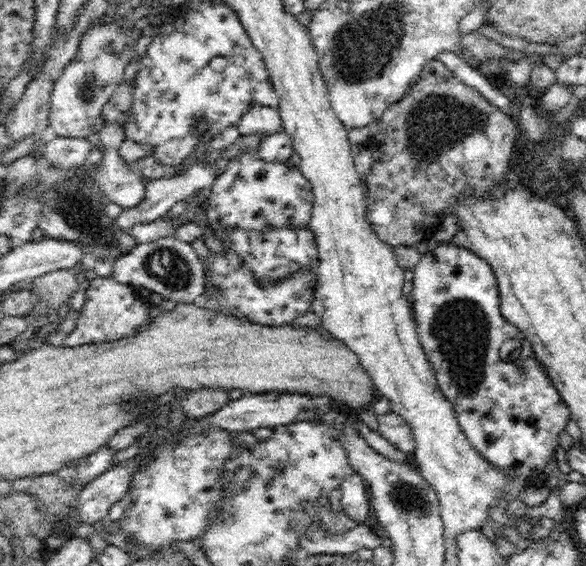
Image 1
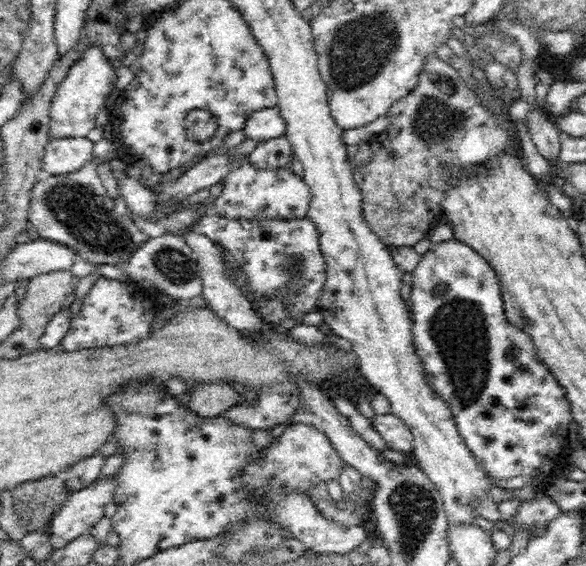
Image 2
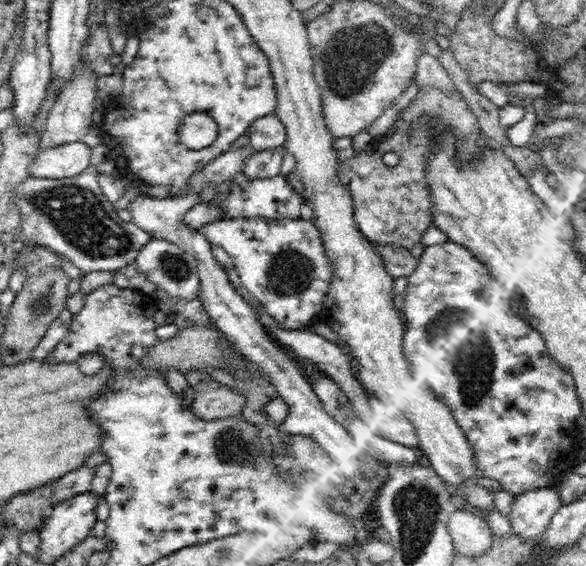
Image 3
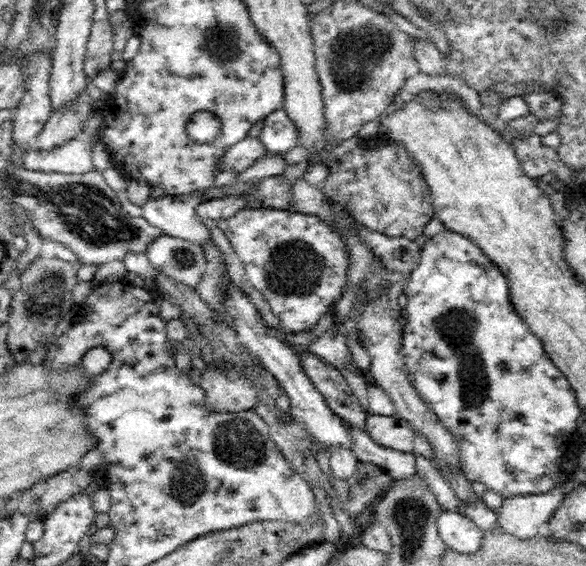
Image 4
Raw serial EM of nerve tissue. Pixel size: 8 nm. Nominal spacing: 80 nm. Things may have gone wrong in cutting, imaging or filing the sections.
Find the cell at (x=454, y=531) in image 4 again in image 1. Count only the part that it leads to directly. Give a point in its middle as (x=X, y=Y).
(x=478, y=558)

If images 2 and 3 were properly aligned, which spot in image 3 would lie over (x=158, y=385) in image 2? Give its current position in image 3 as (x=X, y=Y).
(x=154, y=390)

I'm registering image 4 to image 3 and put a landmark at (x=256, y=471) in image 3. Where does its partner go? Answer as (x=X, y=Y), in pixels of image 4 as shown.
(x=260, y=466)

